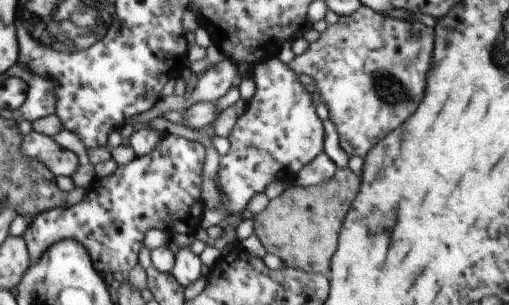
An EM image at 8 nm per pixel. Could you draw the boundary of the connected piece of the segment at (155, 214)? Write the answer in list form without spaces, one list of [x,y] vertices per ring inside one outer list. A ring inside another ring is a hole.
[[[166,137],[157,142],[150,154],[136,157],[108,176],[96,177],[87,187],[82,200],[68,208],[50,209],[33,219],[33,224],[23,233],[31,254],[31,264],[37,263],[49,248],[63,240],[75,240],[85,246],[93,260],[92,265],[104,276],[122,271],[127,275],[139,262],[139,251],[144,246],[143,238],[149,229],[160,229],[170,238],[173,233],[195,235],[204,216],[205,205],[201,198],[201,173],[205,161],[205,149],[200,142]]]

